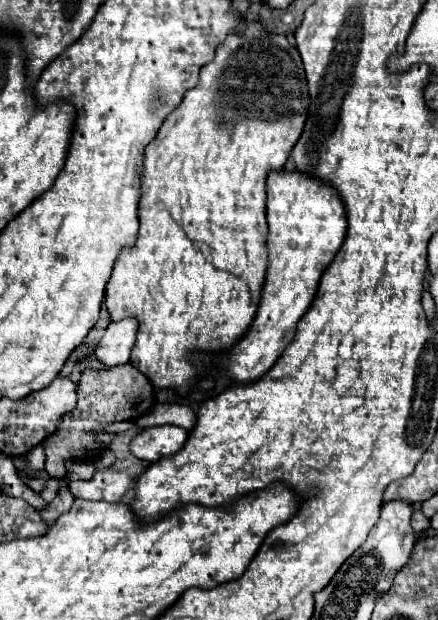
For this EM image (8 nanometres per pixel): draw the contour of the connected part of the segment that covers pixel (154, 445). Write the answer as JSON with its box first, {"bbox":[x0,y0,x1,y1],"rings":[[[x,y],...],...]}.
{"bbox":[130,426,188,462],"rings":[[[154,426],[136,434],[130,442],[130,452],[146,462],[172,456],[178,452],[188,438],[188,432],[178,426]]]}

